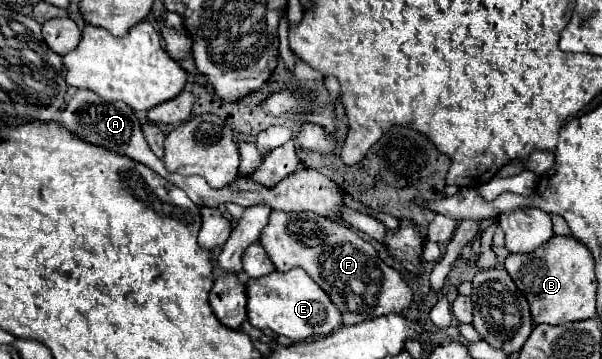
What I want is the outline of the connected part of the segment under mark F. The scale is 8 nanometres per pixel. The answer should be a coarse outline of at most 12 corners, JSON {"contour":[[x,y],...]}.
{"contour":[[271,212],[259,242],[301,266],[343,326],[403,316],[413,292],[369,242],[313,212]]}

